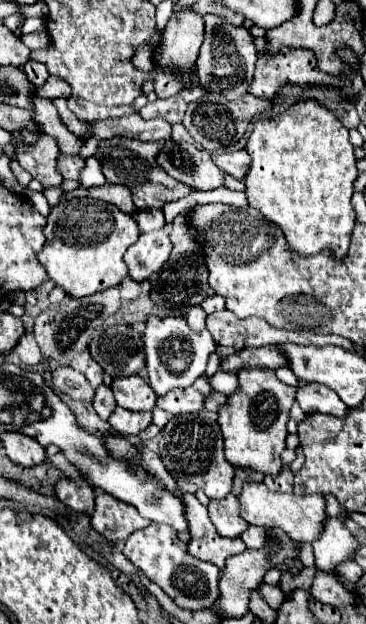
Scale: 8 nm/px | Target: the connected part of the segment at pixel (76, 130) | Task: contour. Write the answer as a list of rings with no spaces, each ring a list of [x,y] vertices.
[[[56,98],[54,100],[54,104],[56,104],[56,108],[58,108],[58,114],[60,114],[60,118],[62,118],[62,122],[66,124],[66,128],[72,132],[72,134],[76,134],[78,138],[84,138],[86,136],[86,122],[80,122],[70,110],[68,110],[68,106],[66,106],[66,100],[62,100],[62,98]]]

